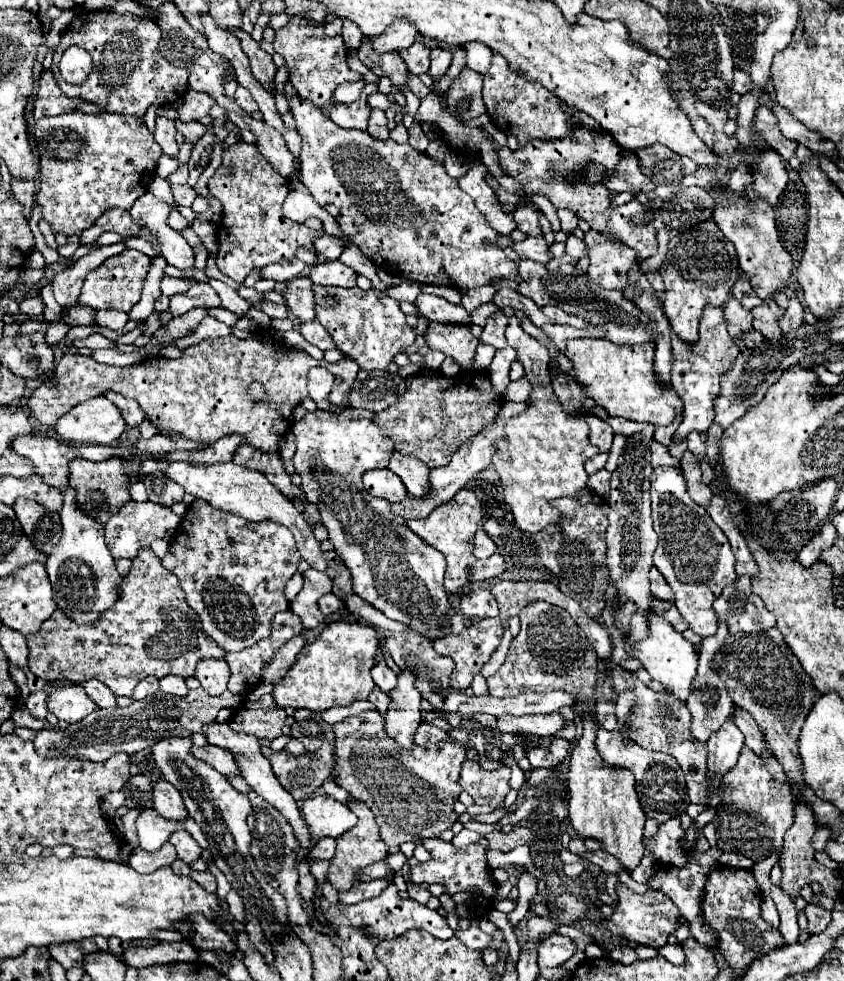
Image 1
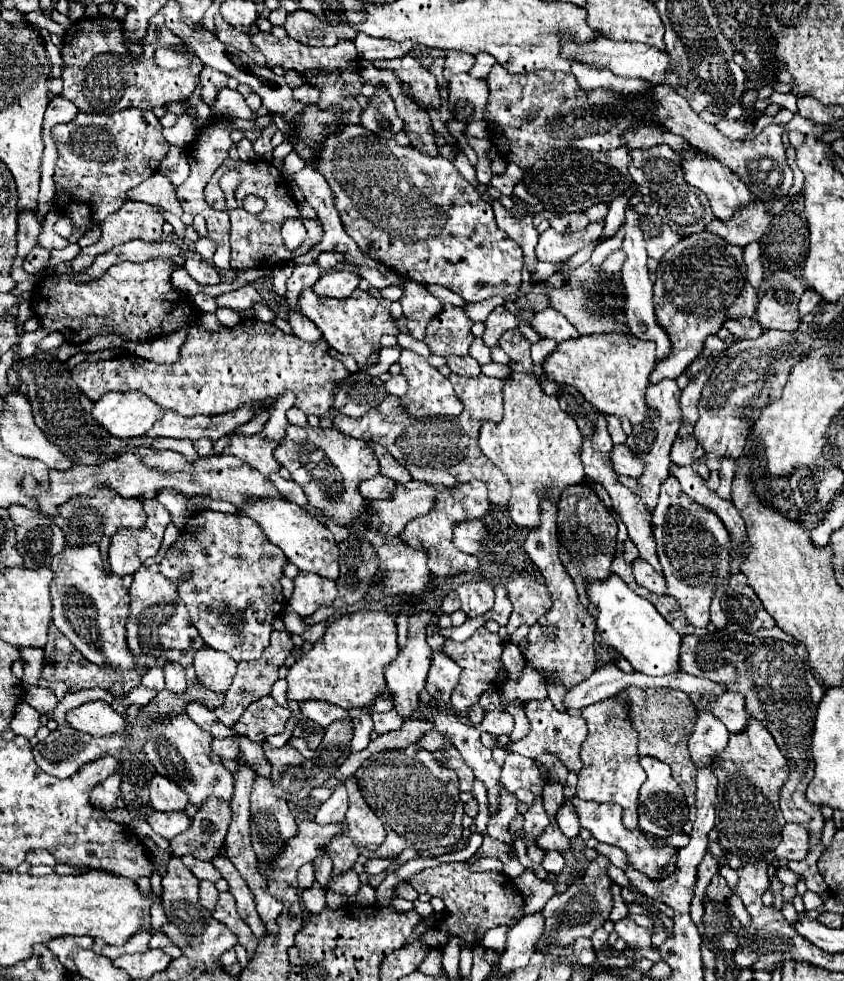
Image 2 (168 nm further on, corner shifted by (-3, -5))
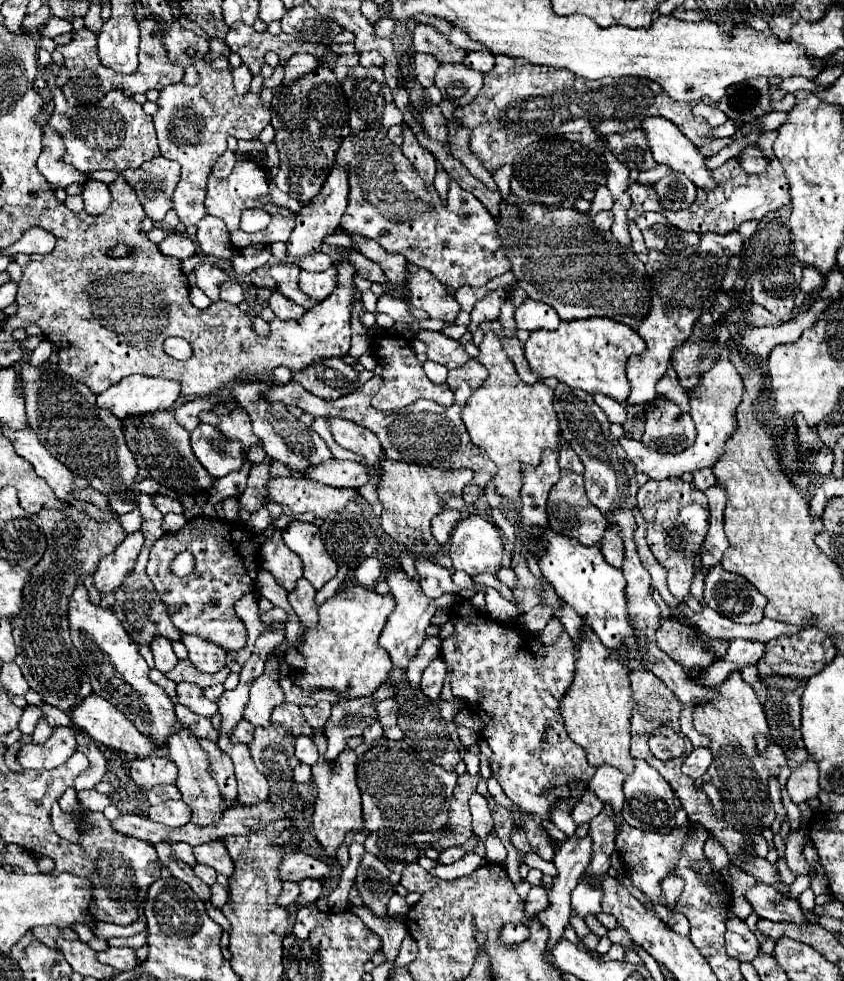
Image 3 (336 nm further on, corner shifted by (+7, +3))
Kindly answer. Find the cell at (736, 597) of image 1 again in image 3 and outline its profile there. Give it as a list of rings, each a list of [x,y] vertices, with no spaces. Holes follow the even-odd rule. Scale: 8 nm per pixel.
[[[716,565],[704,583],[704,601],[722,617],[736,623],[758,623],[764,617],[766,597],[748,579]]]

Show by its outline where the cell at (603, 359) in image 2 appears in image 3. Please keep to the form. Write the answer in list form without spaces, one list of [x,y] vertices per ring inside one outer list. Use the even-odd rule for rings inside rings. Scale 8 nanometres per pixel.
[[[588,317],[562,321],[556,331],[532,331],[524,345],[524,351],[530,369],[540,373],[542,377],[556,377],[568,387],[582,389],[586,393],[602,391],[618,403],[624,403],[630,393],[630,385],[626,379],[626,361],[630,355],[644,353],[646,345],[638,337],[638,333],[624,323],[602,317]]]

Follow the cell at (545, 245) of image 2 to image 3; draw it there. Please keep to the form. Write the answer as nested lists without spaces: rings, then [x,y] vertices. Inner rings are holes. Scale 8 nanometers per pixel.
[[[600,185],[600,189],[596,189],[596,197],[592,201],[592,209],[586,215],[594,217],[596,213],[600,213],[604,209],[612,209],[612,195],[610,195],[606,185]]]

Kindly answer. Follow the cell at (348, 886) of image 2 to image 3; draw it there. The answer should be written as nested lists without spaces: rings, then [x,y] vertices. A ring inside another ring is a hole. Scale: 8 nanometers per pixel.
[[[298,851],[298,853],[286,853],[282,857],[282,865],[278,869],[280,881],[292,881],[292,883],[300,883],[306,877],[314,877],[314,879],[322,879],[324,875],[328,875],[330,869],[326,863]]]

